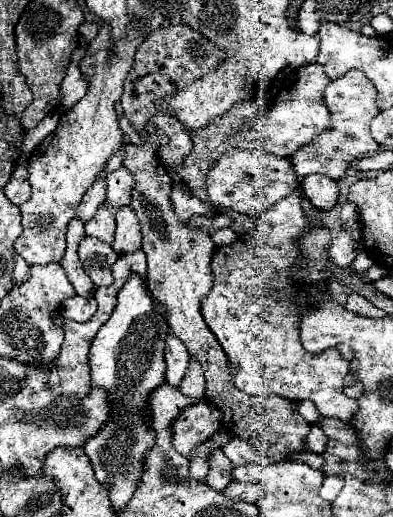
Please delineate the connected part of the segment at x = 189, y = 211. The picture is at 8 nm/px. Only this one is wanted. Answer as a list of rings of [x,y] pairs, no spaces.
[[[181,181],[173,185],[171,203],[173,203],[173,207],[175,207],[177,217],[179,217],[181,223],[185,223],[191,215],[215,215],[215,211],[213,211],[209,205],[201,203],[201,201],[185,187],[185,183],[181,183]]]

